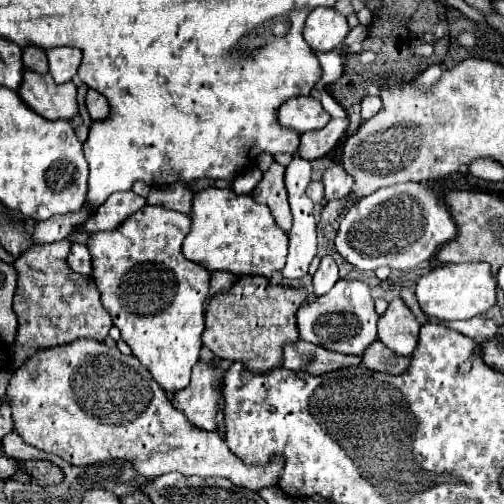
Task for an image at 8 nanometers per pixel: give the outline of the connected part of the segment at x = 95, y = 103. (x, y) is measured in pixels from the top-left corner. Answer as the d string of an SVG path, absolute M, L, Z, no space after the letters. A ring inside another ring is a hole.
M92 88L86 92L86 106L88 106L88 112L94 120L102 120L102 118L108 116L110 106L108 106L106 98L100 92L92 90Z

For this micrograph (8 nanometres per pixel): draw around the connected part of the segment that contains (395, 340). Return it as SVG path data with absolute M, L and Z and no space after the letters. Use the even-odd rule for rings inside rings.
M394 298L378 320L378 338L400 356L410 356L418 342L420 324L402 298Z

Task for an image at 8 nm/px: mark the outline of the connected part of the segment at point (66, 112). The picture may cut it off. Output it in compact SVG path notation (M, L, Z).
M26 68L18 96L24 100L24 104L28 104L28 108L38 112L46 120L70 120L78 112L76 86L72 82L56 84L50 72L38 74Z

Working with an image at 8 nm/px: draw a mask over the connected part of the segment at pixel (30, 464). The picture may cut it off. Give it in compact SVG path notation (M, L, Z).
M28 460L24 462L24 472L28 472L38 484L48 486L48 484L60 484L64 478L64 472L46 460Z

